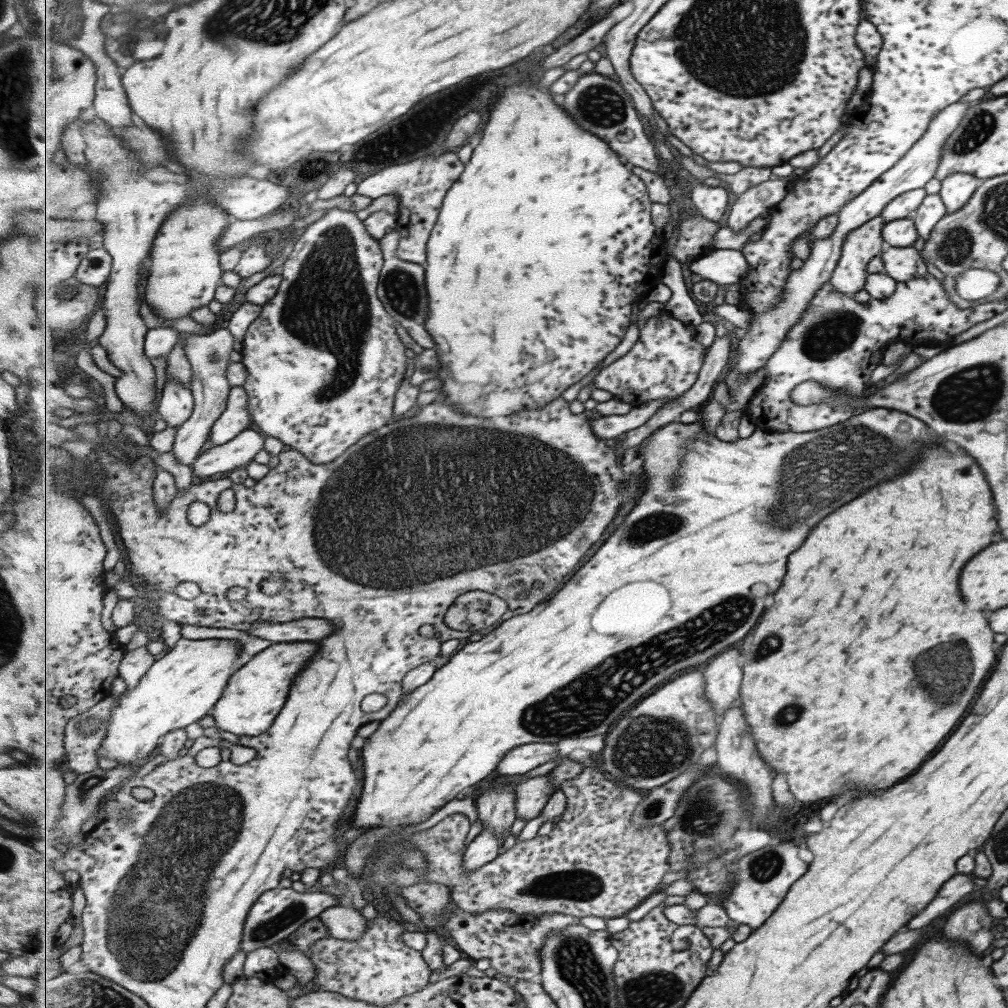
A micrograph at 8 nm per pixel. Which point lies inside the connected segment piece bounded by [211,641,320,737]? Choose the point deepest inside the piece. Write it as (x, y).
(258, 691)

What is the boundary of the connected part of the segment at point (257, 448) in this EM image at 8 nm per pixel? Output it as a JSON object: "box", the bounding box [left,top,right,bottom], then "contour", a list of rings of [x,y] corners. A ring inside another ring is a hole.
{"box":[191,427,266,479],"contour":[[[256,427],[244,430],[233,440],[221,446],[208,446],[191,465],[193,474],[201,479],[224,472],[231,473],[241,467],[247,467],[256,458],[256,454],[265,448],[266,436]]]}

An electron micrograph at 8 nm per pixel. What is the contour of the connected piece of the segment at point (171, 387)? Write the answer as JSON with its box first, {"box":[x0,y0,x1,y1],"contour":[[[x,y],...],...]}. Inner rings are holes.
{"box":[158,372,195,427],"contour":[[[166,372],[166,383],[162,394],[158,409],[161,418],[169,427],[185,425],[186,420],[189,420],[194,413],[195,398],[192,388],[173,382],[171,377],[167,377]]]}

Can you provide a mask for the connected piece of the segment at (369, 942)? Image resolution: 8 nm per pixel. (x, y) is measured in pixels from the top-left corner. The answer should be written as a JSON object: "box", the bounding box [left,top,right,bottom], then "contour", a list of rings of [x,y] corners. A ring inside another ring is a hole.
{"box":[309,914,435,1006],"contour":[[[378,914],[376,919],[368,921],[365,937],[359,941],[345,941],[329,936],[315,943],[312,954],[309,954],[318,968],[316,979],[312,980],[312,983],[319,986],[315,991],[338,992],[347,998],[367,1001],[375,1006],[391,1006],[403,997],[423,990],[435,979],[435,974],[422,951],[413,950],[401,942],[403,932],[405,926],[401,922]]]}

